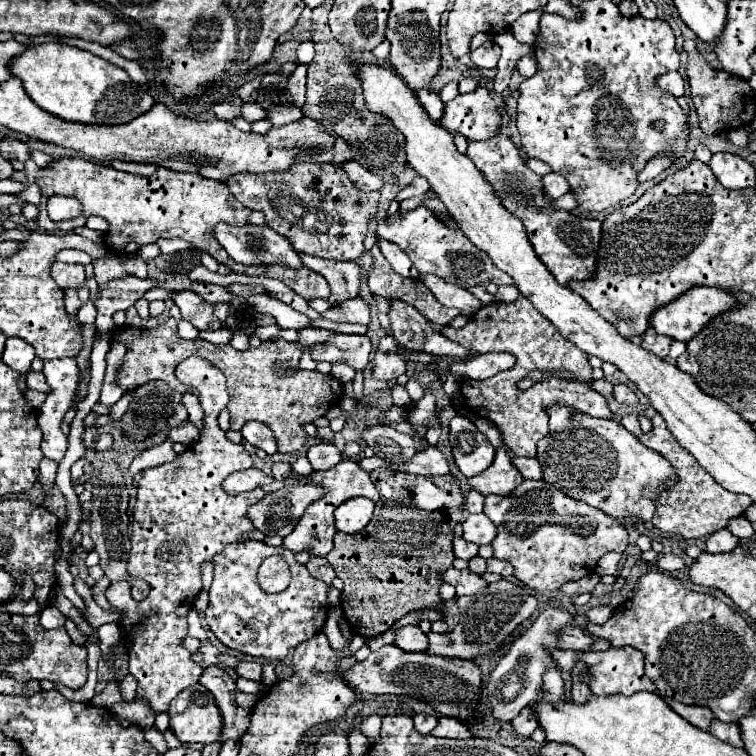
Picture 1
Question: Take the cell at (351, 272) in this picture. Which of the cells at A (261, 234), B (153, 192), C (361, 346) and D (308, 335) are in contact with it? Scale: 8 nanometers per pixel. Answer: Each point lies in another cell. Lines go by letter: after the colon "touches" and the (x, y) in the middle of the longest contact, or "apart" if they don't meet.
A: touches (302, 260)
B: touches (324, 279)
C: apart
D: apart

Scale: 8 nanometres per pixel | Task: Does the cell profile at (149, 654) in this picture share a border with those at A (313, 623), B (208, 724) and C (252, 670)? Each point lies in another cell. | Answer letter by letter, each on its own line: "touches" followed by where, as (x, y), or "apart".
A: touches (223, 548)
B: touches (179, 693)
C: apart

